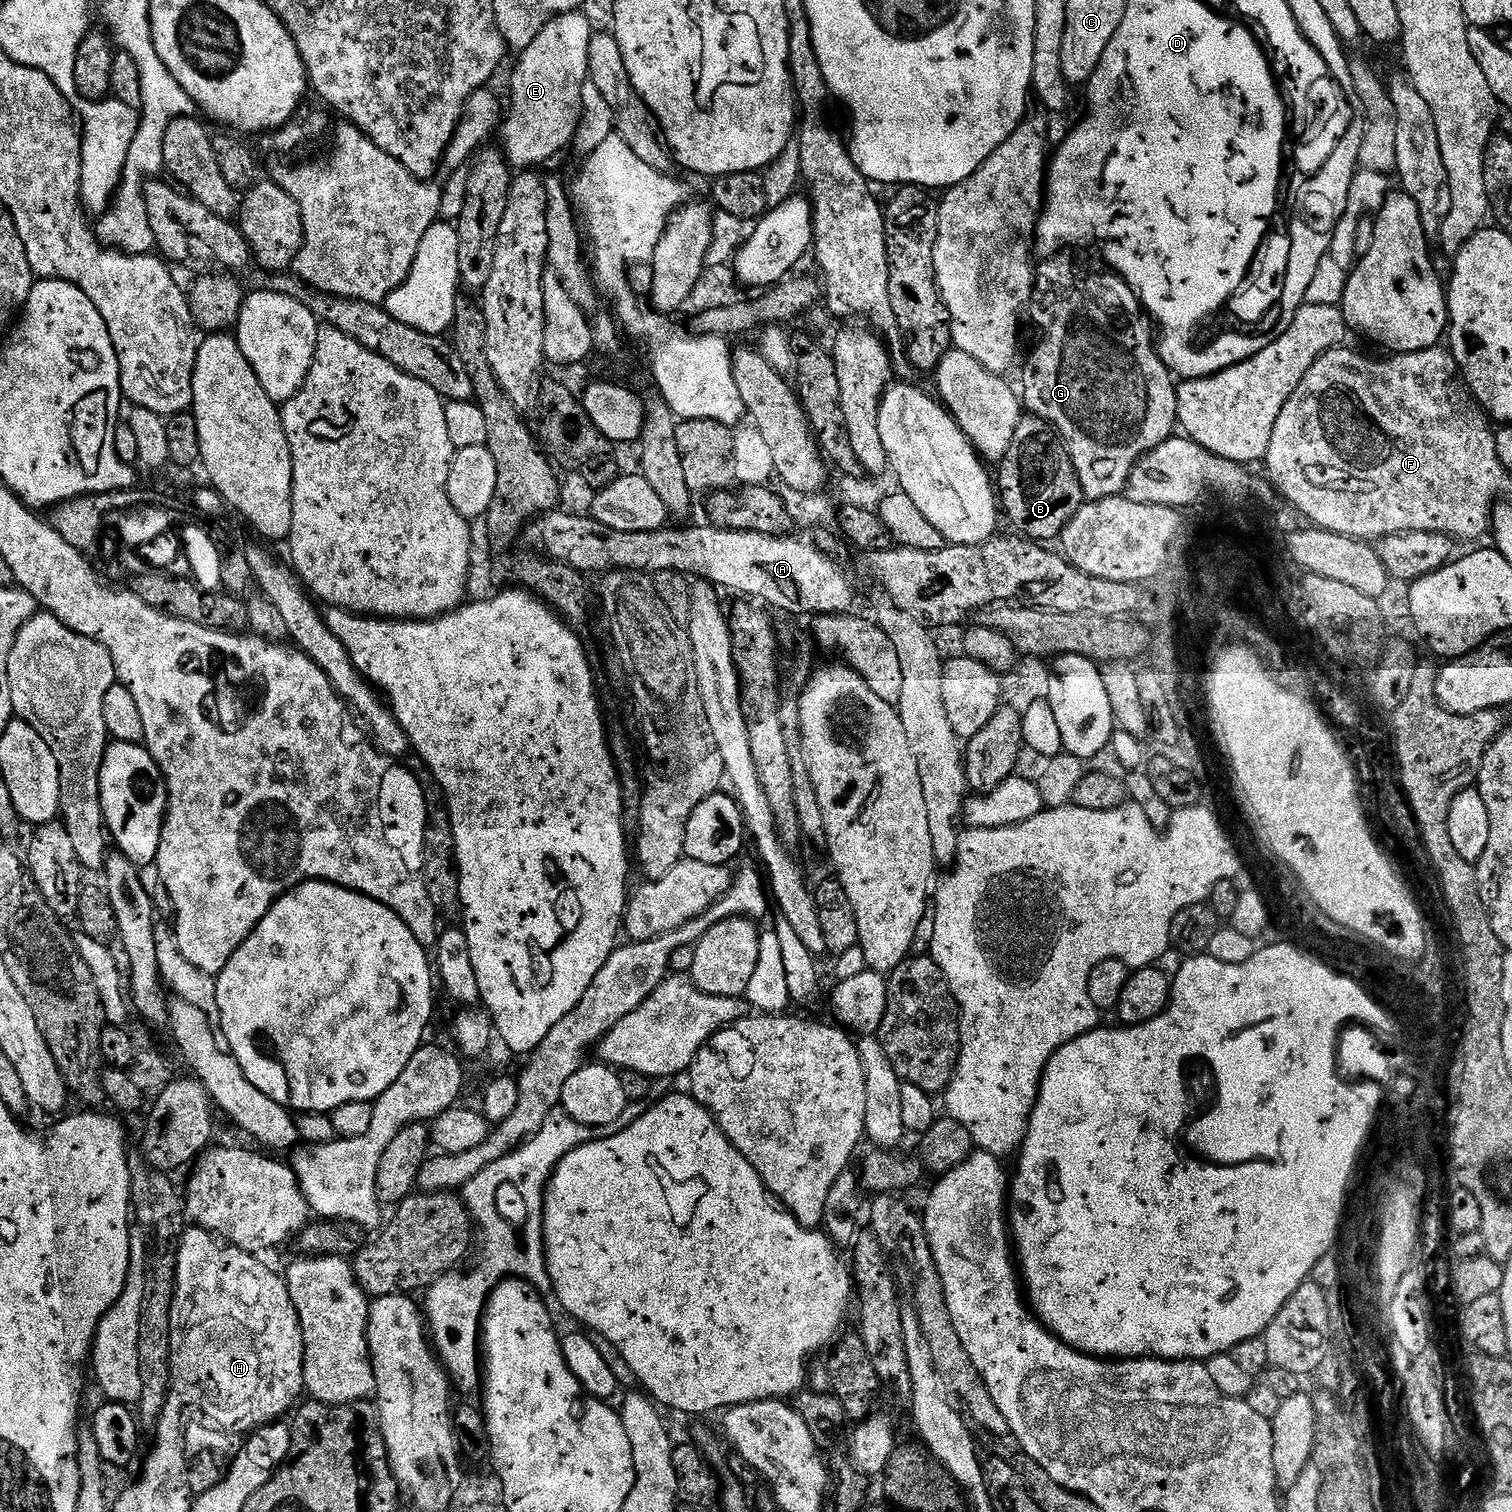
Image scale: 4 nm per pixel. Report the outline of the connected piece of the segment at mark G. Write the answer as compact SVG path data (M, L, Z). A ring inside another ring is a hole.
M1072 254L1049 256L1038 264L1038 284L1044 287L1040 296L1040 304L1044 307L1040 332L1044 337L1029 354L1028 365L1024 368L1022 404L1031 415L1048 421L1060 433L1085 497L1101 500L1121 495L1128 487L1136 462L1162 442L1172 439L1178 428L1177 381L1164 365L1157 345L1156 348L1152 345L1149 321L1128 313L1139 313L1142 308L1132 287L1115 272L1083 264L1068 255Z

